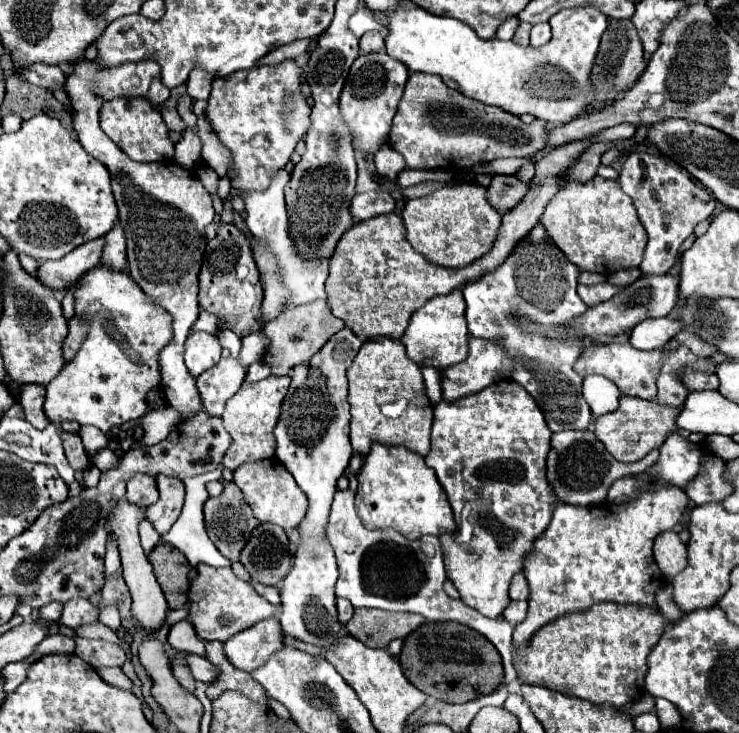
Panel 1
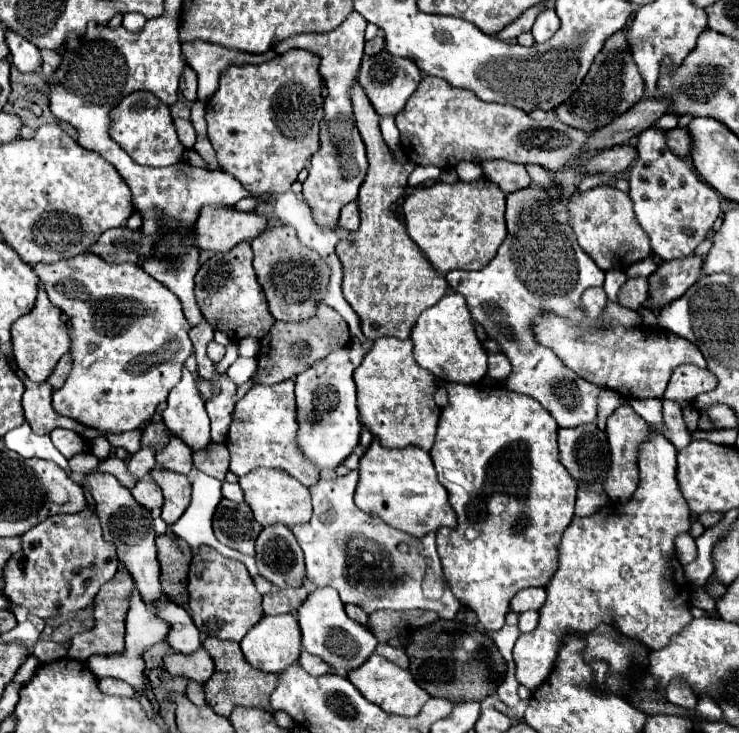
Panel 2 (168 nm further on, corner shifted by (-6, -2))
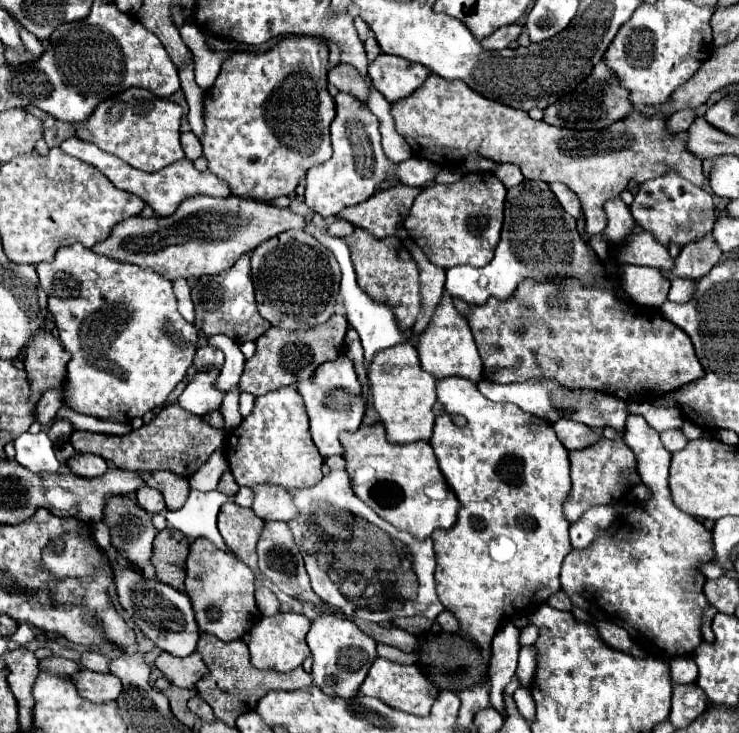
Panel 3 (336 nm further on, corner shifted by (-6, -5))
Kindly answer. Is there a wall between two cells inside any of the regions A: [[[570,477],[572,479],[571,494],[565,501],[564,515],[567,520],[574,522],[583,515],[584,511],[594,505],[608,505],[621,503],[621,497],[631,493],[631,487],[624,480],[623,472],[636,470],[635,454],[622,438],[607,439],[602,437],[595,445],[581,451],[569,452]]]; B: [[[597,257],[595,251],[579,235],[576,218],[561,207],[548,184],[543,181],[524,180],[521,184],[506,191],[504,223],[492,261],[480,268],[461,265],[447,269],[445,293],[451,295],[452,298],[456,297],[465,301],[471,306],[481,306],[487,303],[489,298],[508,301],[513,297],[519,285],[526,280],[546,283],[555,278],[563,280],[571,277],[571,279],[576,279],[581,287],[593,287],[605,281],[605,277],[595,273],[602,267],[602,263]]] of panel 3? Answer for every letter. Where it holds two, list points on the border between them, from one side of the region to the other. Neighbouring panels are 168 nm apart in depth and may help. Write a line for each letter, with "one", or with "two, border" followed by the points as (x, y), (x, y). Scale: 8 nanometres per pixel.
A: one
B: one

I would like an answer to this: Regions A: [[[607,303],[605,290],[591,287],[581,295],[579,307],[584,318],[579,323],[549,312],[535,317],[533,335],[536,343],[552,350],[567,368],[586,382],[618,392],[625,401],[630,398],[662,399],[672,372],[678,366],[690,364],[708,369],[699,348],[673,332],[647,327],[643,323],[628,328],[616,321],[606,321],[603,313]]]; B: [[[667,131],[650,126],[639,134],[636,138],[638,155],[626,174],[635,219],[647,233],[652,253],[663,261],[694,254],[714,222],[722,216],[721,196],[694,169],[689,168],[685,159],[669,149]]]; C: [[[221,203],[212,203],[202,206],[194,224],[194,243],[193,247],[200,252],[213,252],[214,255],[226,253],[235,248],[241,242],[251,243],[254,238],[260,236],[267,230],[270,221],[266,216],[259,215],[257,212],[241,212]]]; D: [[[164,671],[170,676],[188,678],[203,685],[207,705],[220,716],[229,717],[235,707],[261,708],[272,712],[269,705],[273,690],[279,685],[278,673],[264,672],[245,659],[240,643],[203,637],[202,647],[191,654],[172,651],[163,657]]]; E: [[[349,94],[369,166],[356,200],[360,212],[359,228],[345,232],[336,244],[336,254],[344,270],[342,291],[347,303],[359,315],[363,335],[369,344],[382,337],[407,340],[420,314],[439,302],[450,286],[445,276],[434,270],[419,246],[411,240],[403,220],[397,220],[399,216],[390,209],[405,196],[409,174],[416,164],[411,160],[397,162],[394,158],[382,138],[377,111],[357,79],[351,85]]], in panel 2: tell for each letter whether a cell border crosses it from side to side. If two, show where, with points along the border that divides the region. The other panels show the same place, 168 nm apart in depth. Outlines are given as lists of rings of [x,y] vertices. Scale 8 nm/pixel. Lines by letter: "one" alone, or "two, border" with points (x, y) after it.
A: one
B: one
C: one
D: two, border (202, 646), (213, 663), (213, 671), (203, 685)
E: one

